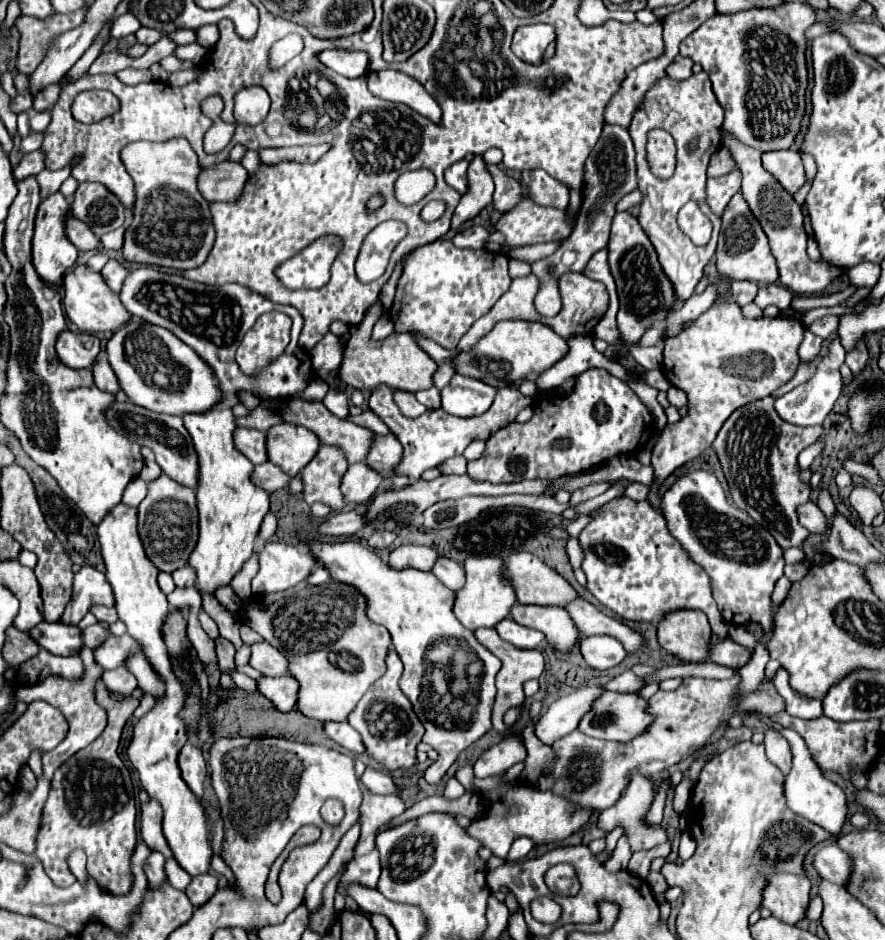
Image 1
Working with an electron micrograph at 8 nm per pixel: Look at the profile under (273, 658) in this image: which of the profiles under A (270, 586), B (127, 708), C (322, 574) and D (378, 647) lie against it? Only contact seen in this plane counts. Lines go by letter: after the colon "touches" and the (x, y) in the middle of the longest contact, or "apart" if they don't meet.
A: apart
B: apart
C: apart
D: touches (281, 652)

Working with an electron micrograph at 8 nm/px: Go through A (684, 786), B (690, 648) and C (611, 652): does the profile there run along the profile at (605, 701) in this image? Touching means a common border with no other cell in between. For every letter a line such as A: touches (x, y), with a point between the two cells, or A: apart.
A: apart
B: apart
C: apart

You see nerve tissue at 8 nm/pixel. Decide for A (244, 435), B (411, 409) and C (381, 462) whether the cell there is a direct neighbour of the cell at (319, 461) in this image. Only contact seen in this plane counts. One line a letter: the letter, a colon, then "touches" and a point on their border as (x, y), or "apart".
A: apart
B: apart
C: apart

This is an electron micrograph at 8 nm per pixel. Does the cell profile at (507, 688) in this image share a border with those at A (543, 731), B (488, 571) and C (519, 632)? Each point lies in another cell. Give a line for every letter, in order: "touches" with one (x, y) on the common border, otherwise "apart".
A: apart
B: touches (484, 627)
C: touches (511, 643)

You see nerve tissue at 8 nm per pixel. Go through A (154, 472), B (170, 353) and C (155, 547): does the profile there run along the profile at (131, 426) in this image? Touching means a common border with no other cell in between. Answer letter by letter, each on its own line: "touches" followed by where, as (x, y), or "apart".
A: touches (159, 466)
B: touches (154, 410)
C: touches (178, 481)

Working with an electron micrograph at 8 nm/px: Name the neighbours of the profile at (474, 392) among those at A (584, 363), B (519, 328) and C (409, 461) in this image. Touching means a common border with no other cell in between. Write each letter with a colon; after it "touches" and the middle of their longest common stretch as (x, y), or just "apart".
A: apart
B: touches (478, 379)
C: touches (471, 415)

